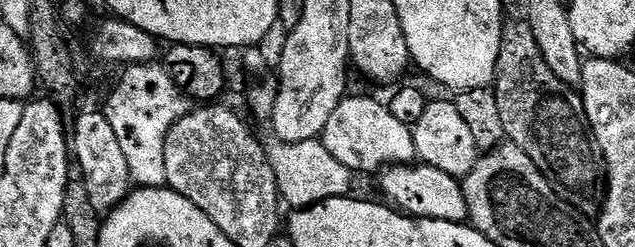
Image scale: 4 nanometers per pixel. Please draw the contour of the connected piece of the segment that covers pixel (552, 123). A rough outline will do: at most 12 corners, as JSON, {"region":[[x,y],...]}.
{"region":[[527,20],[504,22],[494,88],[505,138],[579,213],[608,168],[584,100]]}

